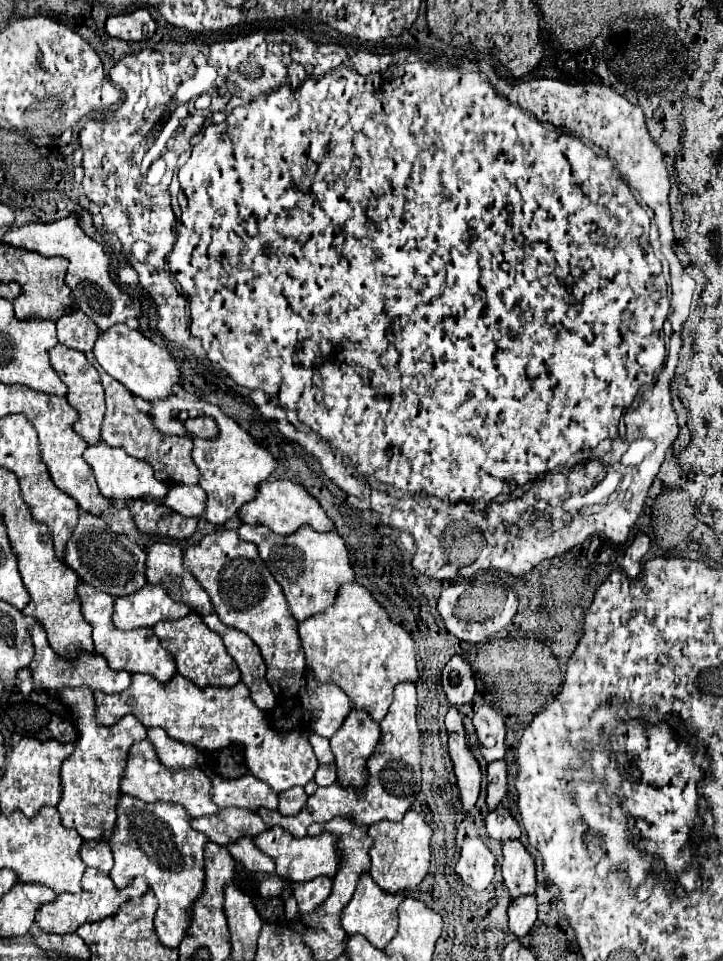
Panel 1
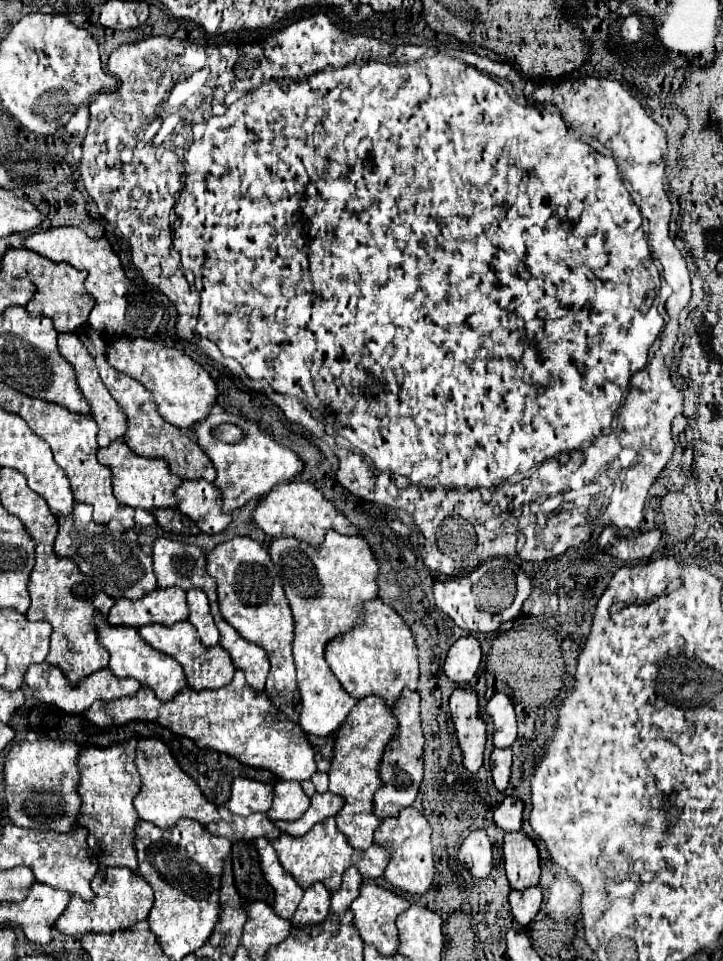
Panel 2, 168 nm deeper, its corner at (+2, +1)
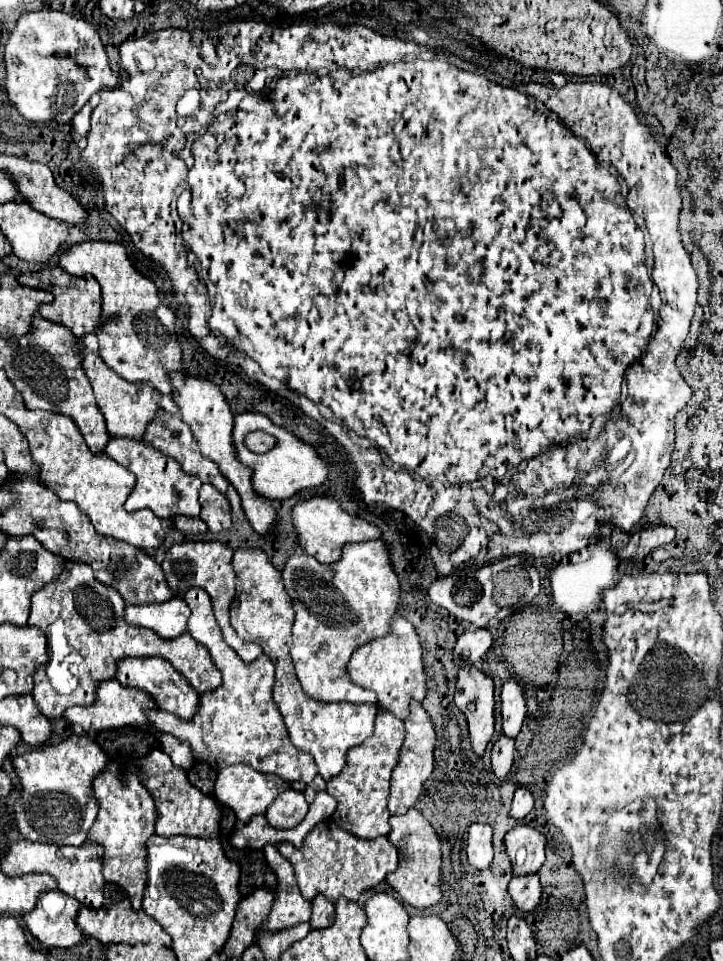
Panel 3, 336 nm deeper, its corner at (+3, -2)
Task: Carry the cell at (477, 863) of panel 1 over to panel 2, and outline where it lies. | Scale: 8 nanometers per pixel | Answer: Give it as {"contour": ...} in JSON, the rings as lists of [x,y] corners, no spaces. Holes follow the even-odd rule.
{"contour":[[[475,830],[463,840],[459,848],[459,864],[479,880],[489,876],[493,870],[493,852],[485,830]]]}

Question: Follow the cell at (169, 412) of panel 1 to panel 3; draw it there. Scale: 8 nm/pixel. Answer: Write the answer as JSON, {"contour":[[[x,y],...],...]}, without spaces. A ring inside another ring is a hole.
{"contour":[[[242,413],[242,415],[236,415],[234,443],[236,443],[236,453],[238,453],[240,461],[254,471],[252,485],[254,485],[256,493],[260,493],[262,497],[268,497],[272,501],[274,499],[284,501],[284,499],[290,499],[292,495],[296,495],[296,493],[300,493],[304,489],[316,489],[316,487],[324,485],[326,479],[328,479],[328,471],[330,469],[328,469],[326,461],[316,453],[316,449],[312,445],[300,441],[296,435],[292,435],[284,427],[272,423],[262,413]],[[252,431],[268,431],[270,435],[276,437],[276,441],[278,441],[276,447],[272,451],[264,453],[264,455],[248,451],[248,447],[244,445],[244,439]]]}

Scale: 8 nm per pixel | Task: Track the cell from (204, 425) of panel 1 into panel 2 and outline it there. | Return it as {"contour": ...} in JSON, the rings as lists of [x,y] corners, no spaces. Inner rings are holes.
{"contour":[[[221,424],[221,426],[217,426],[217,428],[213,430],[213,434],[215,434],[219,440],[223,440],[223,442],[237,442],[237,440],[241,440],[241,436],[243,436],[241,428],[237,428],[237,426],[233,426],[233,424]]]}

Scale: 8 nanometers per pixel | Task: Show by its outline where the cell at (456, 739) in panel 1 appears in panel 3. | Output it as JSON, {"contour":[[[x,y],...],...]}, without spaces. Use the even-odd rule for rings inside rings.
{"contour":[[[466,665],[458,671],[454,701],[466,715],[470,741],[476,755],[482,755],[494,733],[494,681],[482,669]]]}

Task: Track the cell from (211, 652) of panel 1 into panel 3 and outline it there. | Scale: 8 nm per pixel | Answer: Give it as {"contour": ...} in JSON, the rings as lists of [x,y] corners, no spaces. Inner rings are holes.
{"contour":[[[72,561],[66,563],[66,569],[54,581],[46,583],[32,595],[28,625],[46,633],[50,657],[44,665],[46,681],[34,681],[32,697],[48,719],[60,719],[72,705],[92,705],[96,701],[96,685],[114,679],[116,665],[124,657],[162,657],[170,661],[198,693],[214,691],[222,683],[222,675],[218,673],[208,649],[190,633],[164,641],[152,629],[128,625],[124,621],[124,607],[126,603],[120,593],[96,581],[90,565]]]}

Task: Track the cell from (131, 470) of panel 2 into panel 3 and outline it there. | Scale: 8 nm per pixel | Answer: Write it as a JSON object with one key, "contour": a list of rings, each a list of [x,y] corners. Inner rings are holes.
{"contour":[[[114,437],[106,445],[106,455],[136,475],[136,487],[132,489],[130,497],[124,503],[126,511],[152,509],[154,515],[160,519],[168,519],[174,515],[198,515],[200,513],[202,507],[198,501],[198,491],[200,491],[202,481],[196,475],[184,473],[178,461],[174,461],[174,457],[158,453],[158,449],[154,449],[152,445],[138,441],[138,439],[128,439],[128,437]]]}

